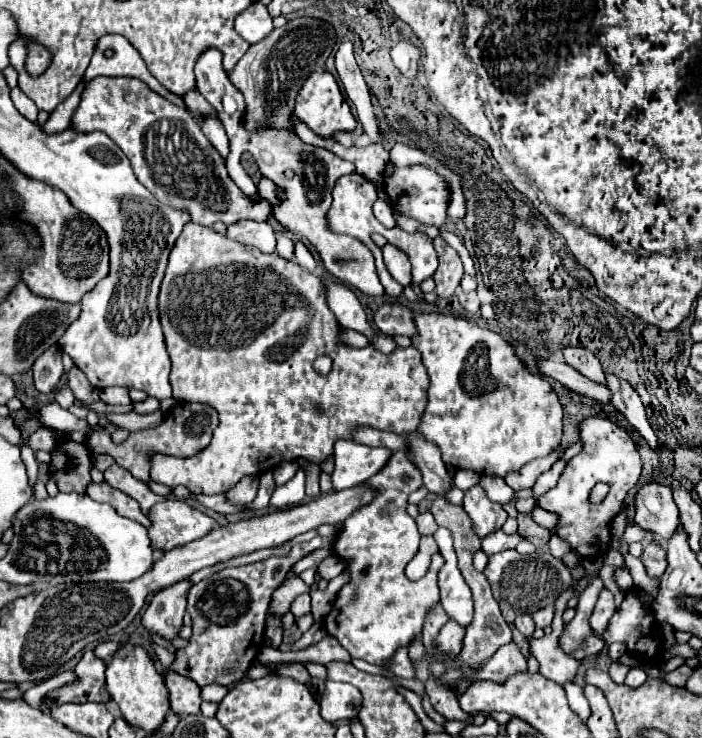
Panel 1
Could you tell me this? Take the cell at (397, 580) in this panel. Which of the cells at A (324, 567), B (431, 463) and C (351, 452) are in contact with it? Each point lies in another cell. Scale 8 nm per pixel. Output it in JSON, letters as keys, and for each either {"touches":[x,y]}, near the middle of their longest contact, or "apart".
{"A":{"touches":[342,561]},"B":{"touches":[416,466]},"C":{"touches":[379,470]}}

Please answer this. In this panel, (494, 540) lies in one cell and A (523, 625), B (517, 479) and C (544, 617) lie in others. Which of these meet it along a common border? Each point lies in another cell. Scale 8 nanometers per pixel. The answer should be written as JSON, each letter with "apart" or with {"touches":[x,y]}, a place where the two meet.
{"A":"apart","B":"apart","C":"apart"}

